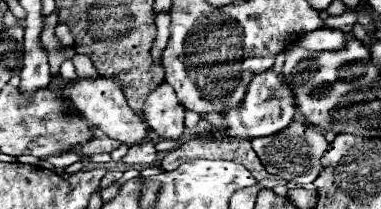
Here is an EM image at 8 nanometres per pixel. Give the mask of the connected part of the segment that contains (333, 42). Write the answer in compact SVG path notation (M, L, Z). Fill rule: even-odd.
M316 29L308 35L302 35L298 41L300 47L310 51L340 51L346 47L346 33L342 29Z

